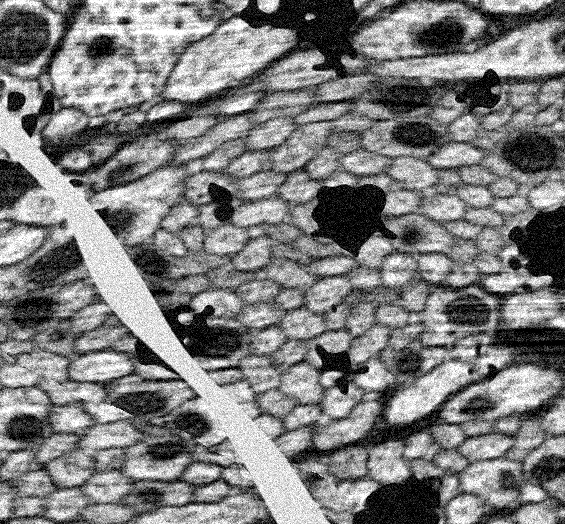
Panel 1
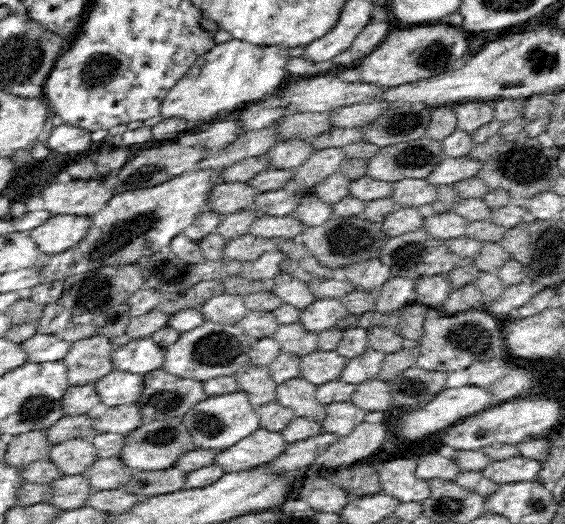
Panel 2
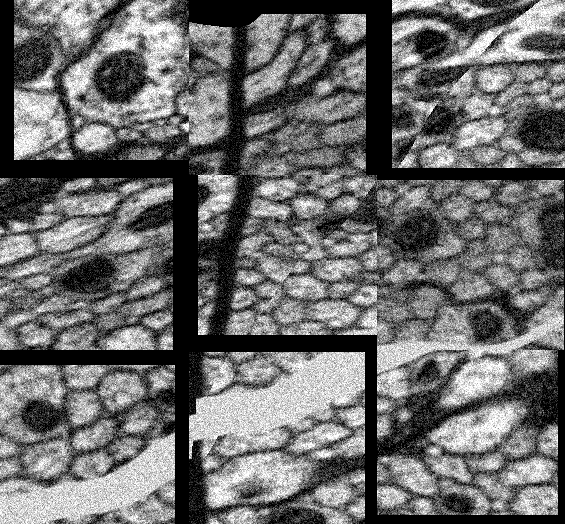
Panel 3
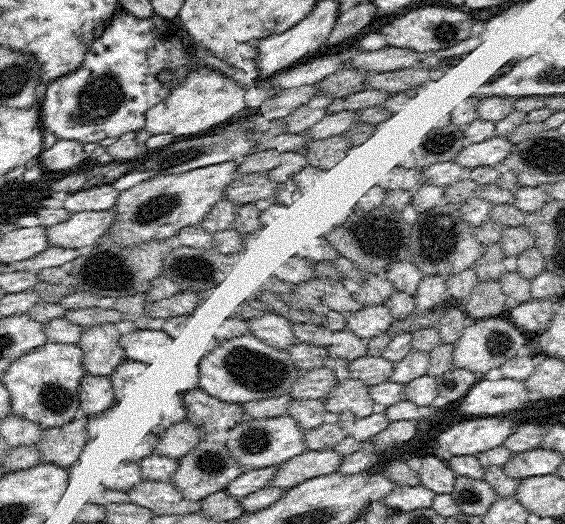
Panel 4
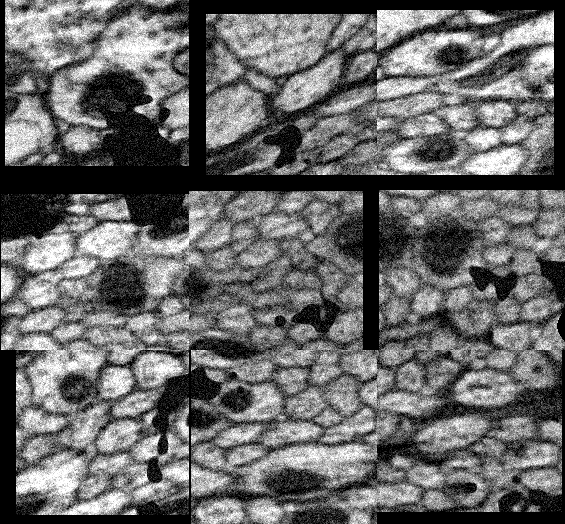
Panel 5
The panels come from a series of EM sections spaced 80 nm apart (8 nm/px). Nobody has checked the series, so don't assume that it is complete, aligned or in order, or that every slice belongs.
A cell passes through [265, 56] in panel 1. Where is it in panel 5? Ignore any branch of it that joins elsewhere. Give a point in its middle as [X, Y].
[229, 116]

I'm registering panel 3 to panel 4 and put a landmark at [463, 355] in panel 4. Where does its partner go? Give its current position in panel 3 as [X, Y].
[449, 333]

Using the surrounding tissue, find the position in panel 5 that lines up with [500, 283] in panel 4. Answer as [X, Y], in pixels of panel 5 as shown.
[487, 305]

